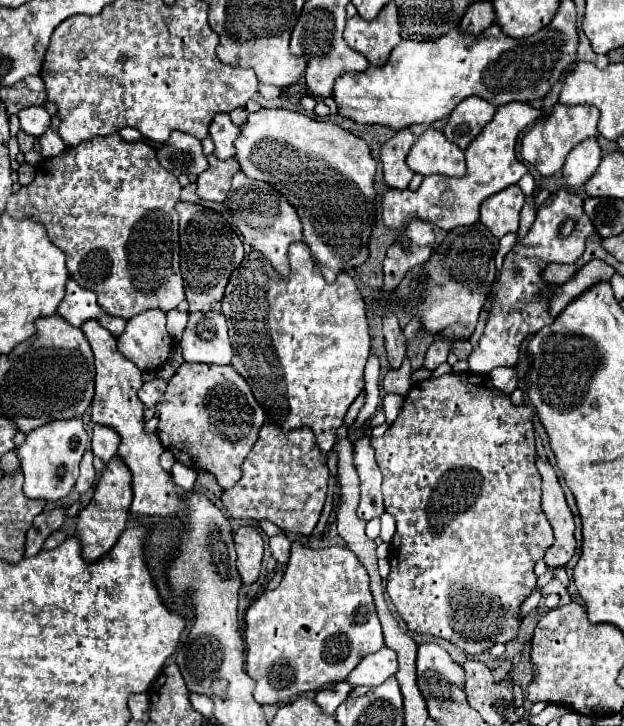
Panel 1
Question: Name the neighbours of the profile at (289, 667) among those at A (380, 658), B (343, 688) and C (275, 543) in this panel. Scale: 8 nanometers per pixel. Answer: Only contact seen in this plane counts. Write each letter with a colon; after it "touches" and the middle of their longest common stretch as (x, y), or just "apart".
A: touches (362, 658)
B: touches (328, 684)
C: touches (289, 553)

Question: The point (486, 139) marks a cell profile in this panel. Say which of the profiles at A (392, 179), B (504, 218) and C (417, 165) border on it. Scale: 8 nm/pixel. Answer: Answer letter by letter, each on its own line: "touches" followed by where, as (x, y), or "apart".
A: touches (397, 189)
B: touches (491, 195)
C: touches (451, 176)

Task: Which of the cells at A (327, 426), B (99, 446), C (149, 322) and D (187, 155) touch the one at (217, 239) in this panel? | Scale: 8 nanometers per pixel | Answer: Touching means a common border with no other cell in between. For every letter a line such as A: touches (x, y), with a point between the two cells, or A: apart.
A: touches (228, 282)
B: apart
C: apart
D: apart

